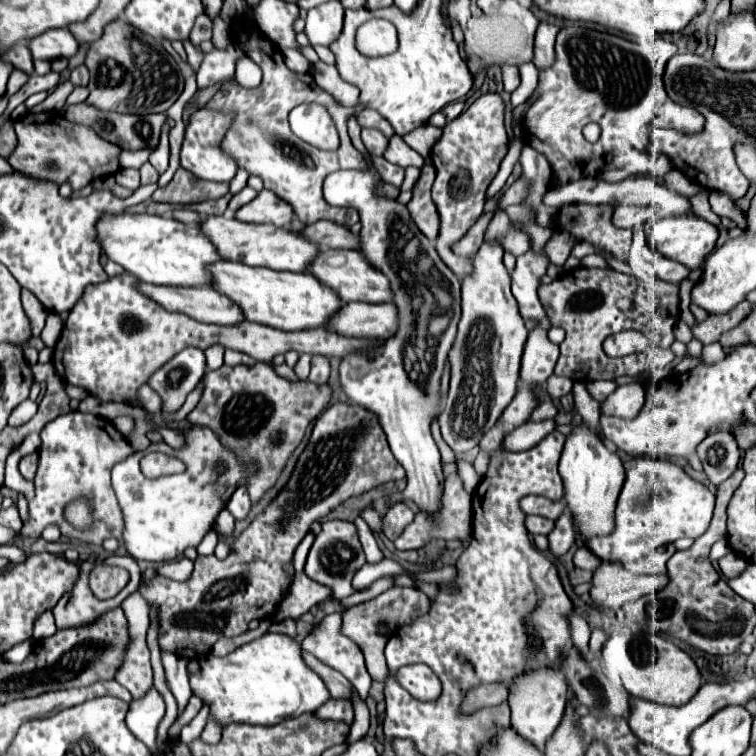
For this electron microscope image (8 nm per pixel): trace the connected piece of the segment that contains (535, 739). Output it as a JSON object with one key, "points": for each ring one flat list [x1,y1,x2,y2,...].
{"points":[[536,668,530,672,522,672,512,682,514,684,510,688,510,698,508,698,508,706,510,706,510,714,512,714,512,726,520,736,530,740,540,750,544,750,546,740,558,728,558,724,564,716,564,708,570,702,568,684,566,684,564,676,558,670,554,672,552,668]]}

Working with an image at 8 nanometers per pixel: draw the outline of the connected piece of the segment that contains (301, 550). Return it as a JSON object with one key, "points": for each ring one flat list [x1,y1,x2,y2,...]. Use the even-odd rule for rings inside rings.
{"points":[[308,532,308,534,304,536,304,540,298,544,298,548,296,548,296,552,294,552,294,558,292,558,292,566,294,566,296,572,300,572,300,570,304,568,304,562,306,562,306,556,308,556,308,550,310,550,312,542,314,542,314,534]]}

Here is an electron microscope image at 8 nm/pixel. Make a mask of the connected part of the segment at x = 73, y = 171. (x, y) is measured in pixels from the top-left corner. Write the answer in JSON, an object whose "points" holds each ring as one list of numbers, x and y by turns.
{"points":[[60,112,26,114,16,120,14,130,18,136,18,144,10,154,10,164,22,174,56,180,58,184,68,180,74,190,80,190,82,186,92,182,92,178,114,176,120,170,118,156,122,148,108,140,102,140,88,126,72,124]]}

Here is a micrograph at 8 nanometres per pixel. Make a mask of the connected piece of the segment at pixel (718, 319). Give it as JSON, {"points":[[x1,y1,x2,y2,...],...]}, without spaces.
{"points":[[742,302,738,306,734,306,732,312,726,314,708,314,708,318,704,322,700,322,698,326,692,328,694,338,698,338,702,344,712,344,718,342,718,336,730,328,734,328,736,324,740,324,746,318,746,312,750,312,752,304,750,302]]}

